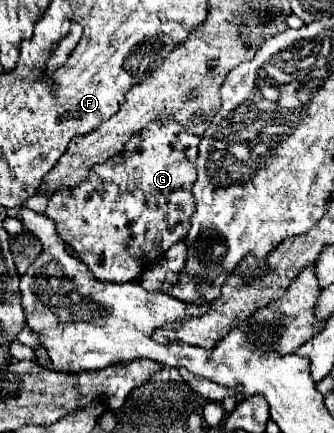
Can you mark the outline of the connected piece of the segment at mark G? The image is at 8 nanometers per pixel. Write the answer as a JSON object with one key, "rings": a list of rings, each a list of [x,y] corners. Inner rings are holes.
{"rings":[[[162,119],[162,123],[150,123],[150,127],[146,131],[142,131],[142,135],[134,135],[134,139],[130,139],[130,143],[126,143],[126,147],[124,147],[124,151],[120,155],[116,155],[114,159],[108,159],[102,165],[94,165],[94,169],[90,171],[90,177],[86,181],[82,181],[78,187],[74,187],[74,189],[60,189],[60,191],[56,191],[50,197],[46,215],[56,223],[56,231],[62,237],[62,241],[76,251],[76,255],[78,255],[78,259],[82,263],[90,265],[90,271],[96,275],[96,279],[110,281],[110,283],[128,283],[128,281],[134,281],[134,279],[140,277],[140,273],[148,265],[152,265],[172,245],[176,245],[178,241],[182,241],[186,237],[186,227],[190,227],[190,215],[194,213],[194,197],[190,195],[190,191],[192,191],[192,185],[194,185],[194,179],[196,179],[196,167],[194,167],[194,163],[196,163],[196,155],[198,155],[198,143],[200,143],[200,137],[184,133],[178,127],[178,123],[174,123],[174,119]]]}

